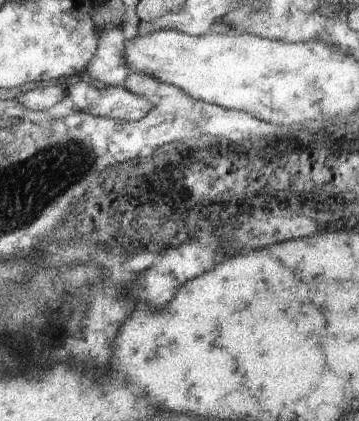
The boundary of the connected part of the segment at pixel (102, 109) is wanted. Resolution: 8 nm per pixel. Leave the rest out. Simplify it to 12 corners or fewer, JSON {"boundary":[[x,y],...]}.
{"boundary":[[74,84],[69,98],[83,112],[137,121],[153,99],[128,88]]}

